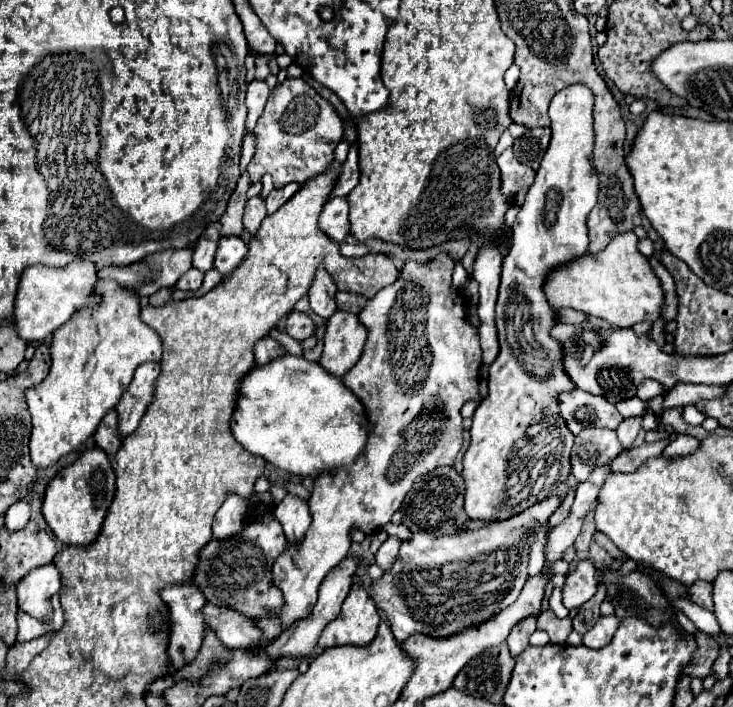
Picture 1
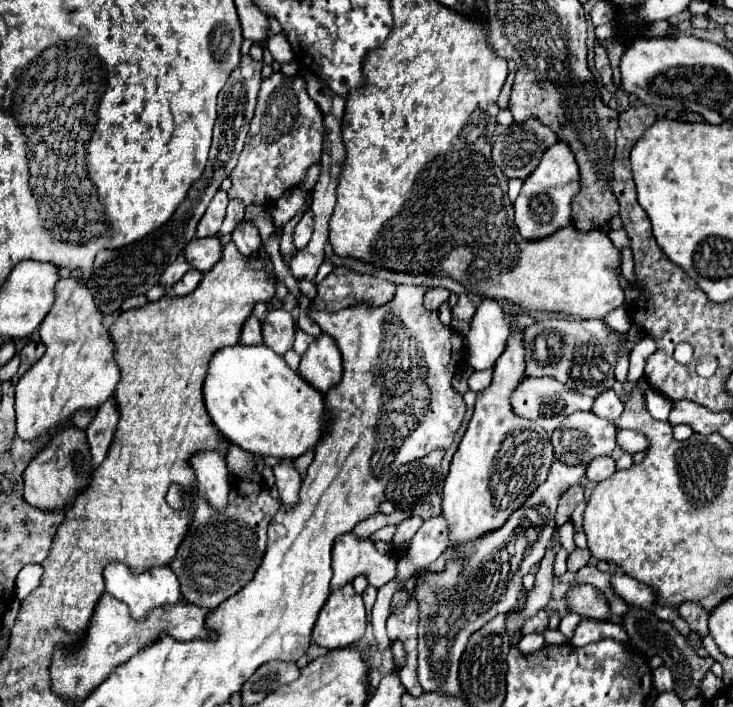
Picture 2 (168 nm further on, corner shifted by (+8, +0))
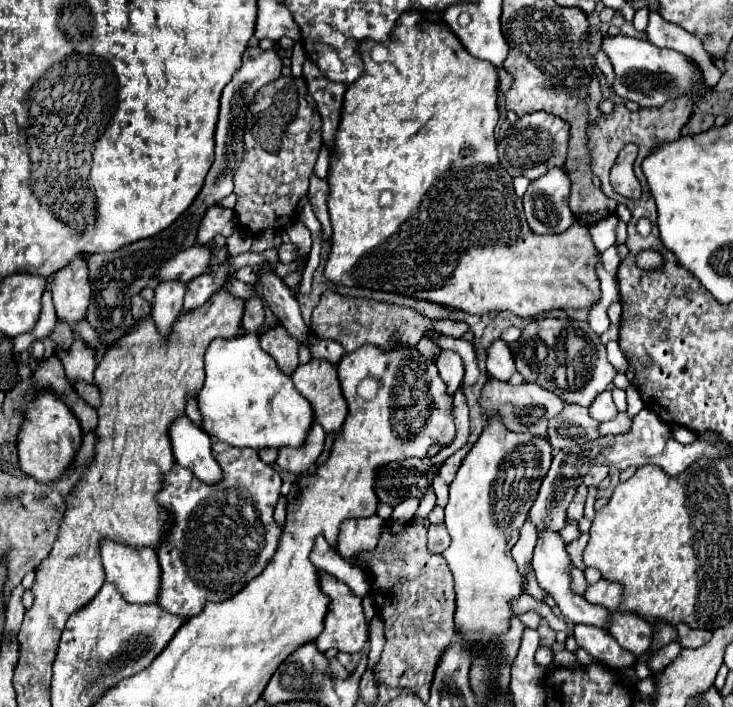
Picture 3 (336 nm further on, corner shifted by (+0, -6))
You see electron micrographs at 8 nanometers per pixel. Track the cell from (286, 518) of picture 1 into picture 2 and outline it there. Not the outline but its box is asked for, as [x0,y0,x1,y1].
[272,460,300,504]

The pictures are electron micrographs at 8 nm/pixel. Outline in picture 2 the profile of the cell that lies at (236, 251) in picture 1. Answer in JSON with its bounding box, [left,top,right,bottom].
[184,236,222,272]

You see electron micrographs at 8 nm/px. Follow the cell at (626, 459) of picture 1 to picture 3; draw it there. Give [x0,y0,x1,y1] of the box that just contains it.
[584,466,610,488]

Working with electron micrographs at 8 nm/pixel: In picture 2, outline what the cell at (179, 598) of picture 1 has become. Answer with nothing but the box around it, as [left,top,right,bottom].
[104,562,182,618]

